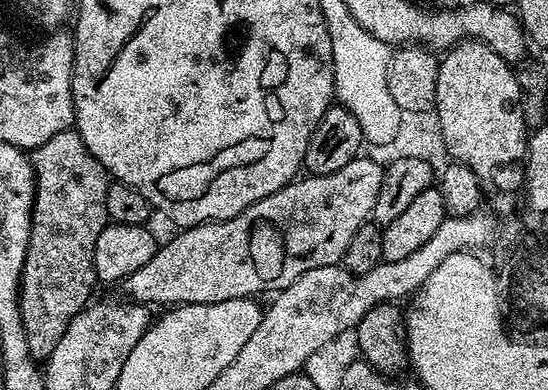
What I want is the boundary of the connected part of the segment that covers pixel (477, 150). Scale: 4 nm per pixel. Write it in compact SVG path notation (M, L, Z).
M463 39L440 56L435 112L442 126L445 149L450 160L467 165L479 178L493 175L501 163L510 163L513 155L526 154L527 143L517 143L517 139L523 139L521 132L527 129L517 74L507 61L503 61L503 57L499 57L499 53L495 53L495 49L478 39Z

